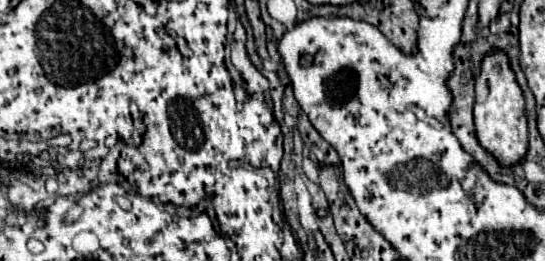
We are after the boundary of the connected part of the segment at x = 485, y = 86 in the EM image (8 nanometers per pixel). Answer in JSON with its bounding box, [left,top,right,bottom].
[475,51,529,167]

